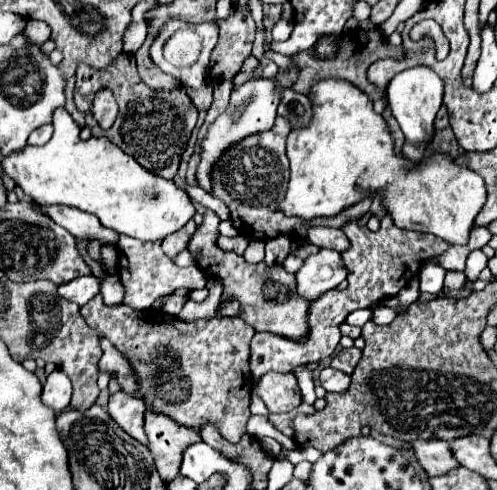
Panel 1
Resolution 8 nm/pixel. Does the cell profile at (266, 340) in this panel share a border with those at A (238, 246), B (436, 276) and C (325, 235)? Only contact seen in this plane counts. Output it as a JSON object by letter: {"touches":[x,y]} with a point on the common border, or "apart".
{"A":"apart","B":{"touches":[421,266]},"C":{"touches":[348,239]}}

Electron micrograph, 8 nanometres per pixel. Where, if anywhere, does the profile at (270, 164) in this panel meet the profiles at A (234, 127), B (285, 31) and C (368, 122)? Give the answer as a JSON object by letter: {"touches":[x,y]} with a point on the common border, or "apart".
{"A":{"touches":[235,145]},"B":"apart","C":{"touches":[287,186]}}

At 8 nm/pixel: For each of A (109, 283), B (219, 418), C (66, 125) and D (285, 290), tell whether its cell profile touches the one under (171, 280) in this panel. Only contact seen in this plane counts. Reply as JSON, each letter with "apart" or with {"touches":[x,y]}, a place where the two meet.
{"A":{"touches":[122,285]},"B":{"touches":[136,309]},"C":{"touches":[139,239]},"D":{"touches":[202,268]}}

